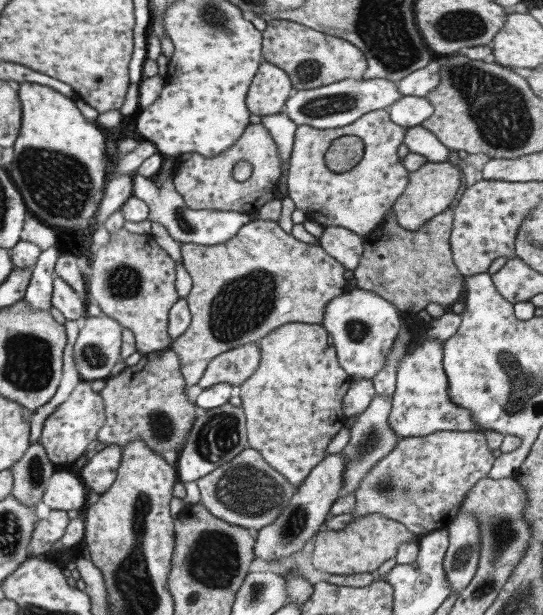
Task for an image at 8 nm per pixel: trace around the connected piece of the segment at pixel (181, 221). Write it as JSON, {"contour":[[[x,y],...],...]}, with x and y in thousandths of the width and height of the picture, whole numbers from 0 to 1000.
{"contour":[[[306,255],[298,265],[295,281],[302,285],[302,298],[295,306],[284,302],[282,293],[245,283],[241,296],[241,319],[267,328],[273,335],[273,354],[287,359],[304,369],[308,380],[331,395],[368,397],[387,402],[416,390],[436,380],[448,364],[462,361],[466,350],[460,346],[442,346],[433,343],[398,343],[392,340],[352,341],[335,325],[333,319],[322,312],[319,302],[320,257]]]}

